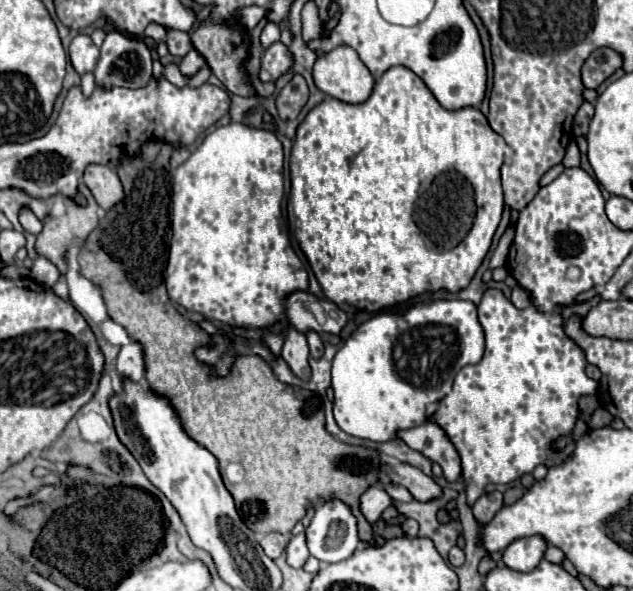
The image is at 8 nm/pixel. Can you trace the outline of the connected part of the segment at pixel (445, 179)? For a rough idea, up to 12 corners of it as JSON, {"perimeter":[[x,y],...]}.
{"perimeter":[[389,68],[297,128],[290,234],[323,294],[467,288],[507,144]]}

